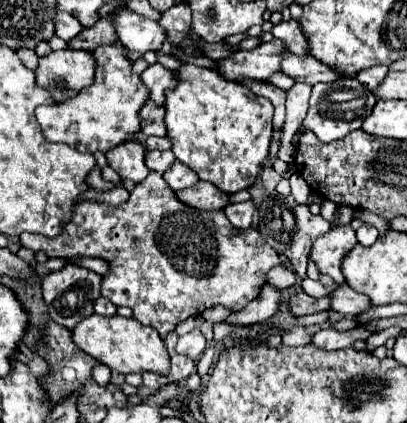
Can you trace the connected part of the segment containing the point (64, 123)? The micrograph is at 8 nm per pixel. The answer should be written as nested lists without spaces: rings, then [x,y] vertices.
[[[120,44],[100,46],[92,50],[92,54],[96,58],[96,80],[92,86],[88,86],[86,90],[82,90],[82,94],[70,98],[68,102],[36,108],[36,118],[48,142],[64,142],[78,152],[90,154],[94,154],[96,150],[108,152],[130,138],[130,134],[136,132],[140,124],[140,106],[148,100],[148,90],[144,90],[144,82],[140,80],[140,76],[132,74],[132,66],[124,56],[124,48]]]

